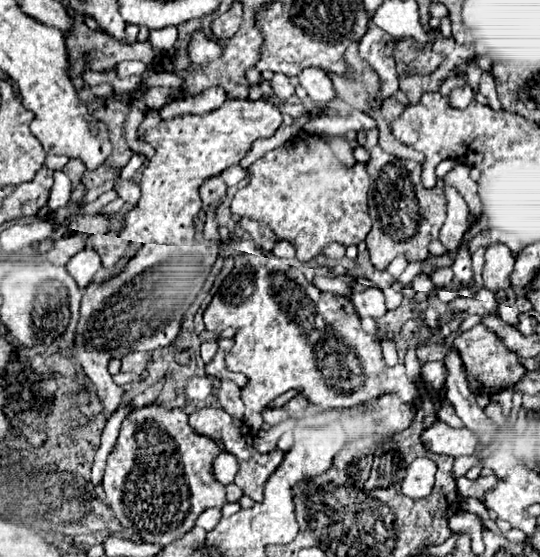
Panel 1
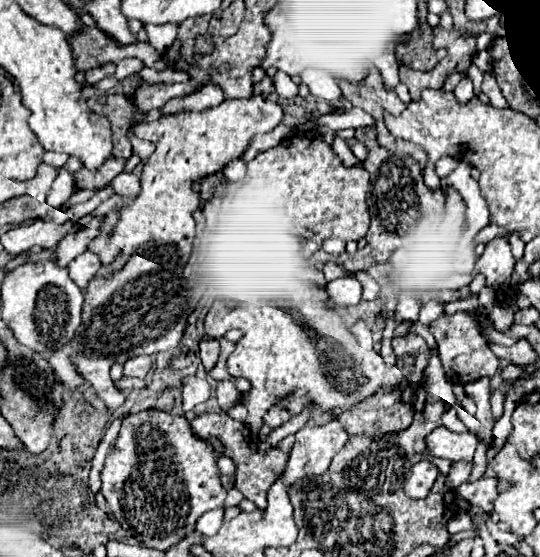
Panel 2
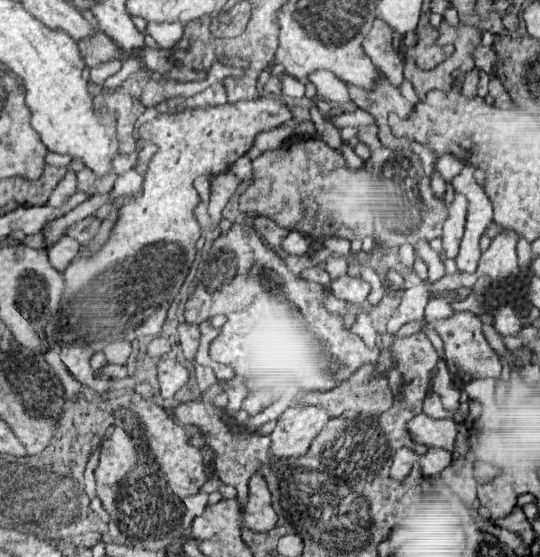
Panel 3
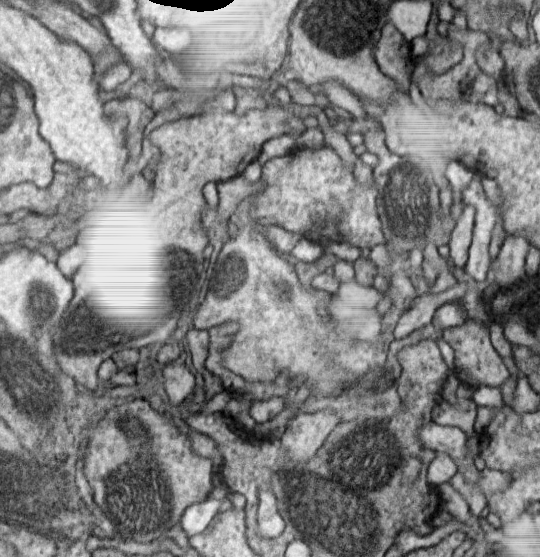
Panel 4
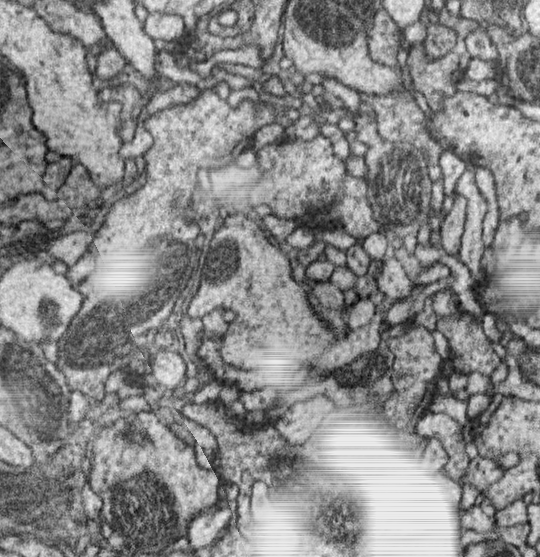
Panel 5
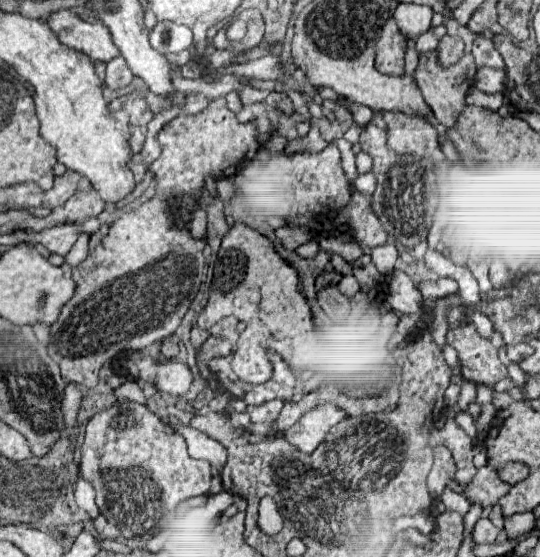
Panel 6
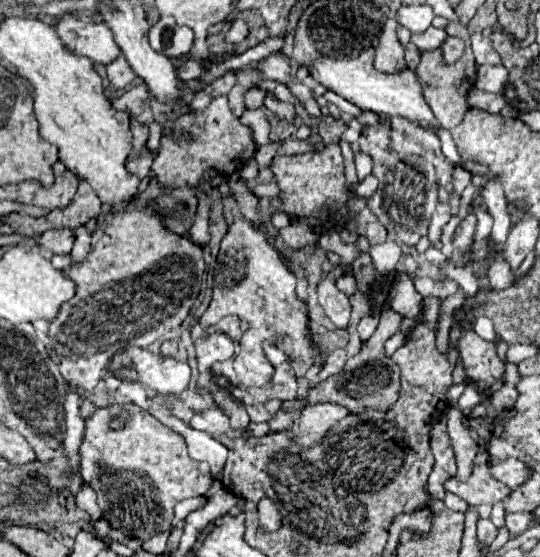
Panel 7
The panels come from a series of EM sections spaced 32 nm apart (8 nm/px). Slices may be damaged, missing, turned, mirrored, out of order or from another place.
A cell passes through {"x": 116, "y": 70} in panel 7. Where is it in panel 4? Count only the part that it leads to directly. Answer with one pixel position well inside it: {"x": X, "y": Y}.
{"x": 121, "y": 73}

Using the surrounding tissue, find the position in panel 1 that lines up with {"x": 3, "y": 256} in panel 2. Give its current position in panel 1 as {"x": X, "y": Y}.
{"x": 3, "y": 253}

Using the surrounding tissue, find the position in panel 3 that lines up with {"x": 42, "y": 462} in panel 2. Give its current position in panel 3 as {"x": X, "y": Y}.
{"x": 38, "y": 462}

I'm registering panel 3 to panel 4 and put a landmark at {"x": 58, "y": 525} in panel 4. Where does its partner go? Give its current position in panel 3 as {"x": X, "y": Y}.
{"x": 66, "y": 532}

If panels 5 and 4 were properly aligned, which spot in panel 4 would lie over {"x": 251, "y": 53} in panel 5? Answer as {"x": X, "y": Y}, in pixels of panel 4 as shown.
{"x": 259, "y": 65}

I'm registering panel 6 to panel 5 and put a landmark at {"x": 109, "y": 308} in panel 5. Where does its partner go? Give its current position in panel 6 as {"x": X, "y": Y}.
{"x": 101, "y": 296}

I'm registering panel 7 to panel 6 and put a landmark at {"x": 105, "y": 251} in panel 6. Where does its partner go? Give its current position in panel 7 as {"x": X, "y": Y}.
{"x": 105, "y": 251}

